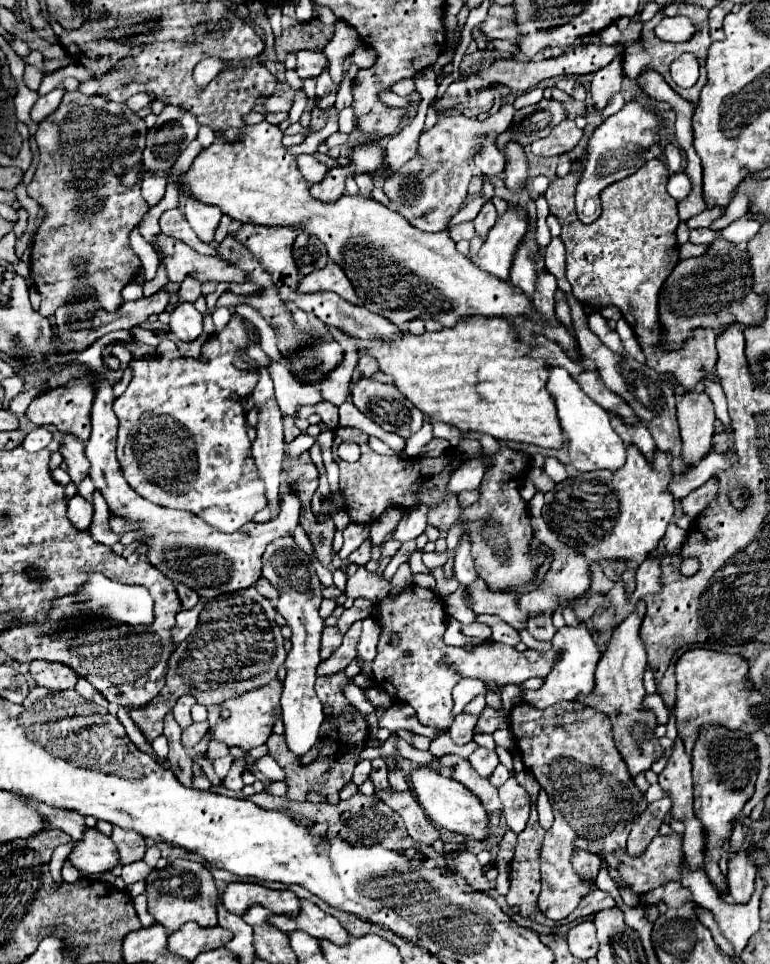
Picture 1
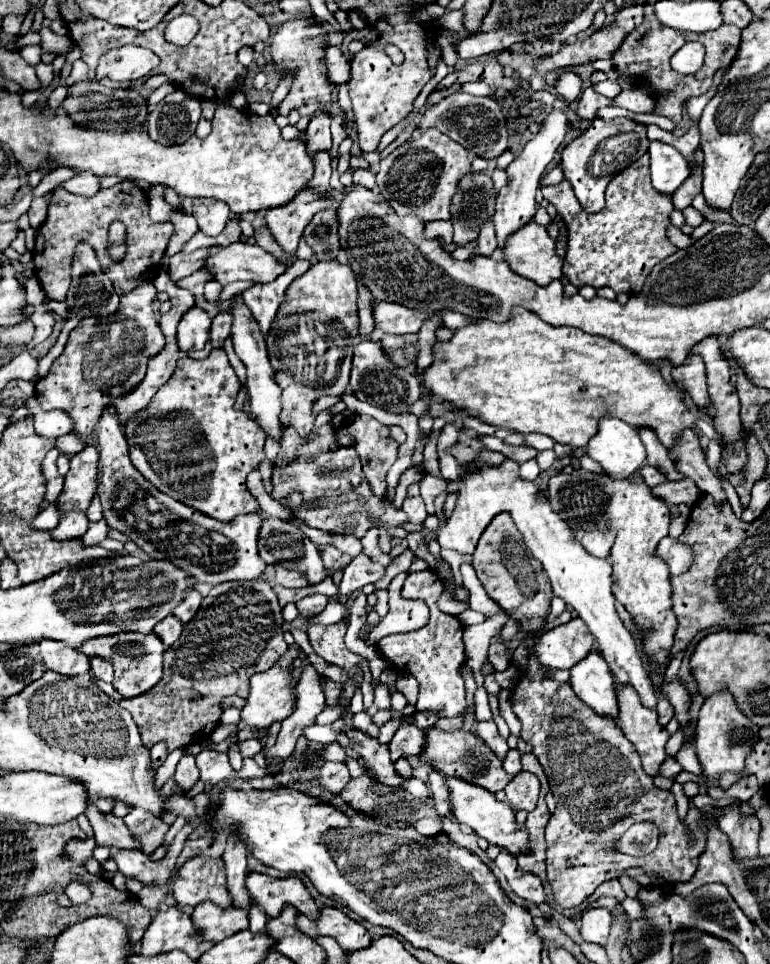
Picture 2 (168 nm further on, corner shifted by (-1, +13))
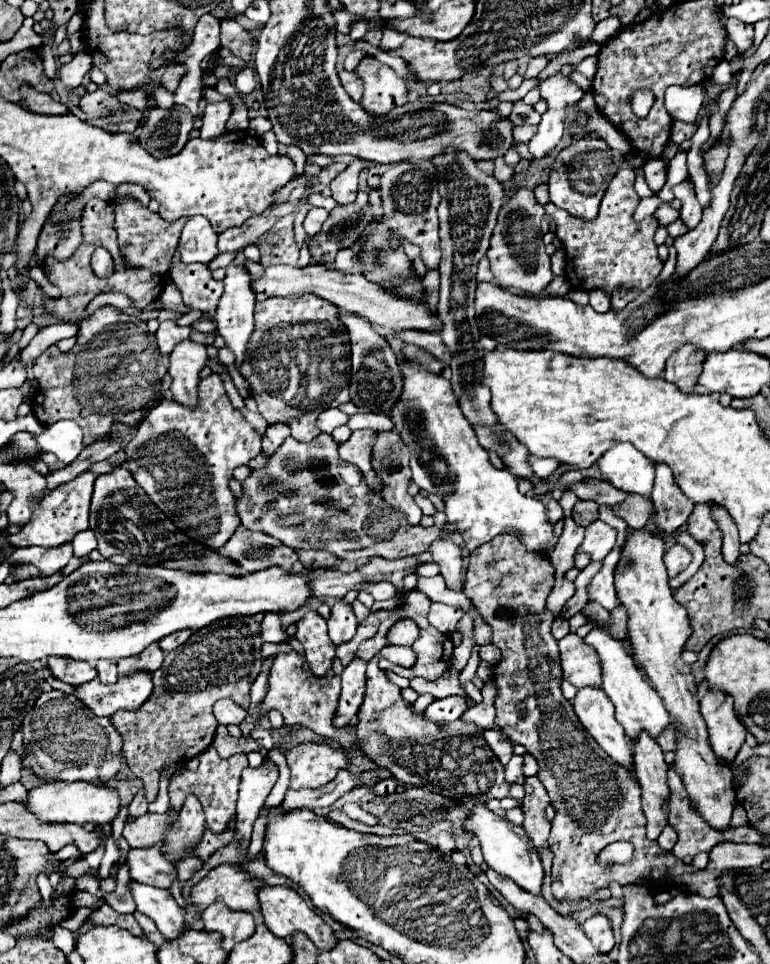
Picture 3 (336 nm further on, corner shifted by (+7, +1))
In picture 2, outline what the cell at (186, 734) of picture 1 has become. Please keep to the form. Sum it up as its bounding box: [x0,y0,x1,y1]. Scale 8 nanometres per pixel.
[120,580,288,752]

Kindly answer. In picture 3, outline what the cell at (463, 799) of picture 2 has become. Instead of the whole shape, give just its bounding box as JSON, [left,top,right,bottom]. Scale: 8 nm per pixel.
[464,806,544,894]

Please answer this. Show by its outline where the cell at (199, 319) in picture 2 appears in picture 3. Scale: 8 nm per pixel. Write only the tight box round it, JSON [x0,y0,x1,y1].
[168,340,208,408]

